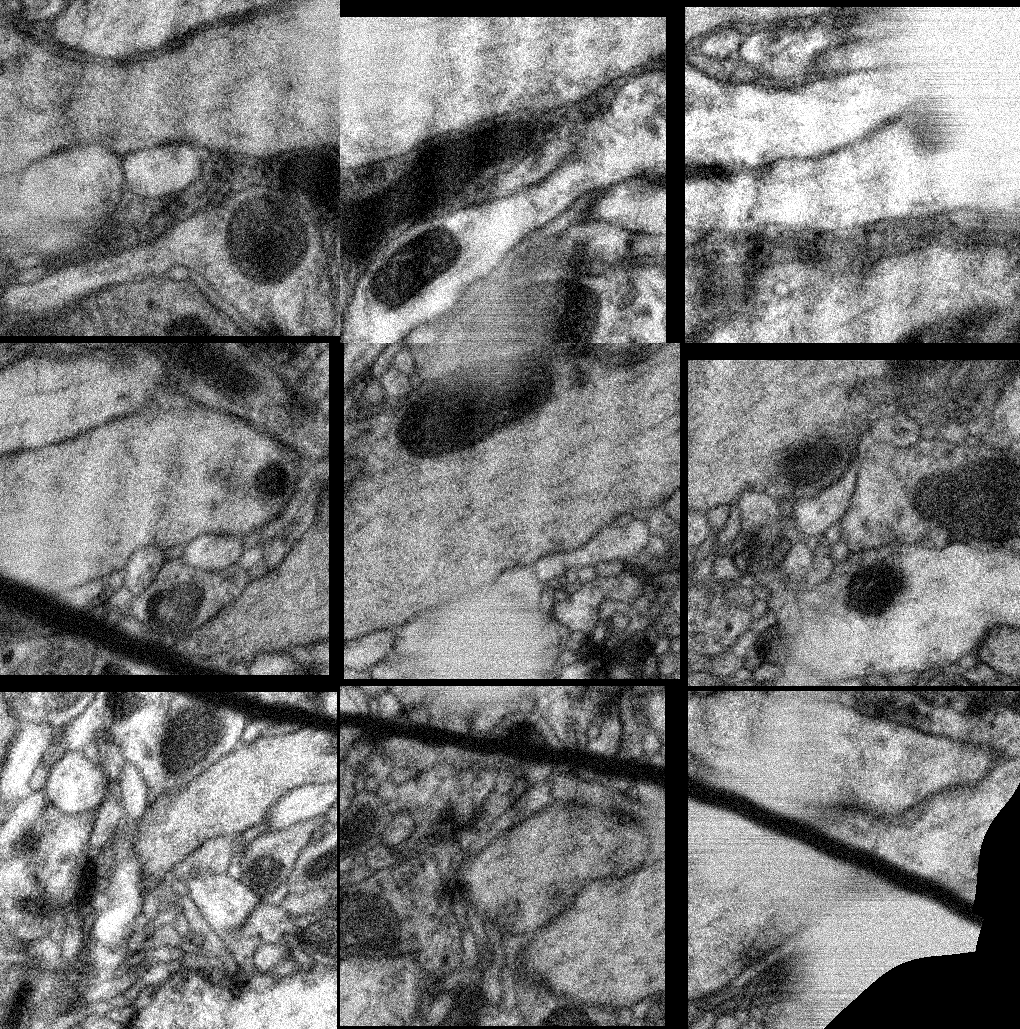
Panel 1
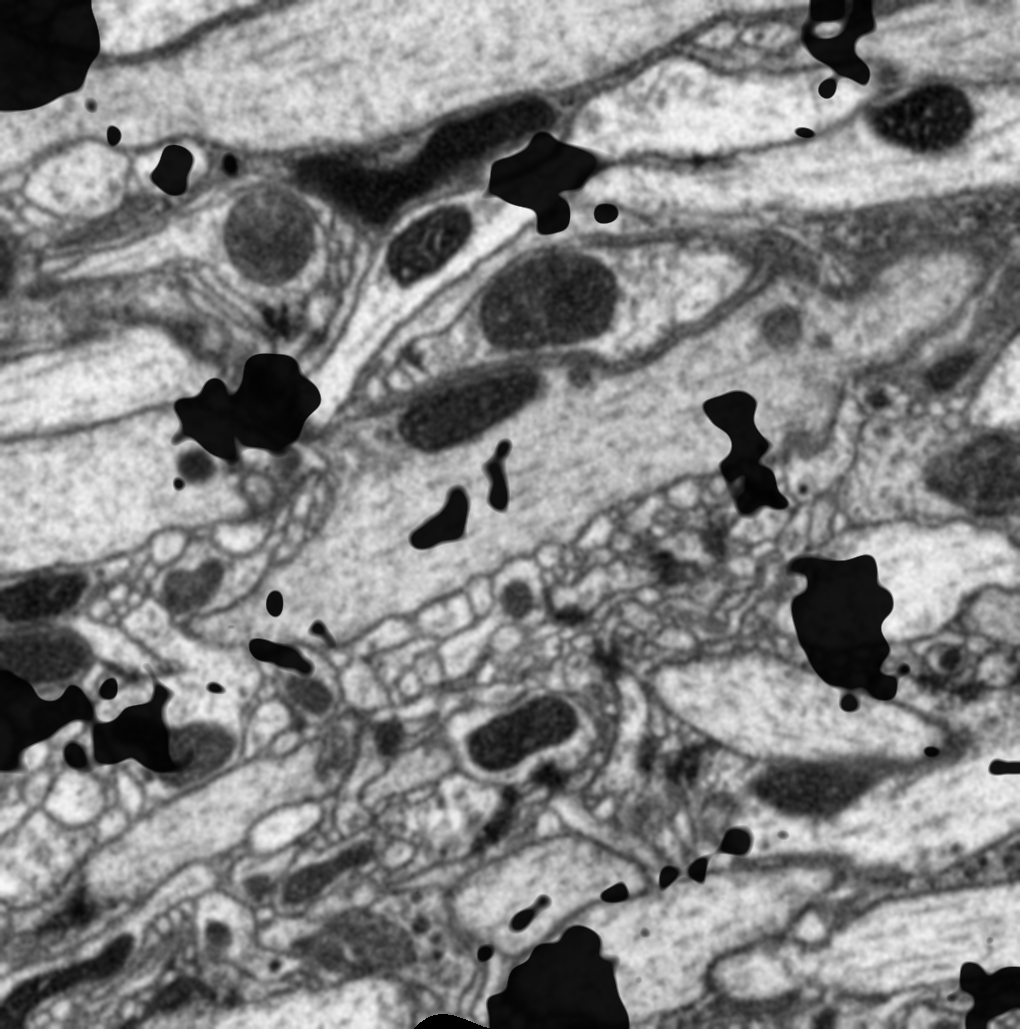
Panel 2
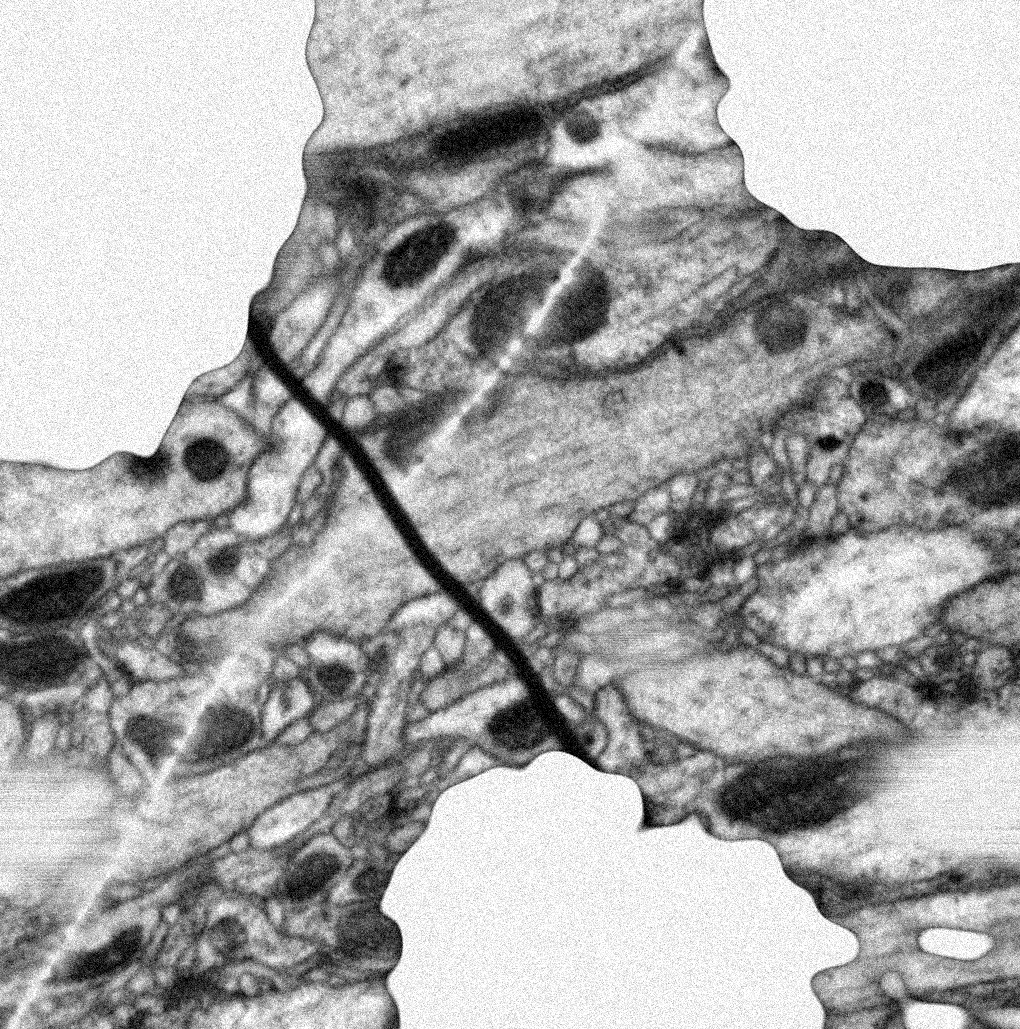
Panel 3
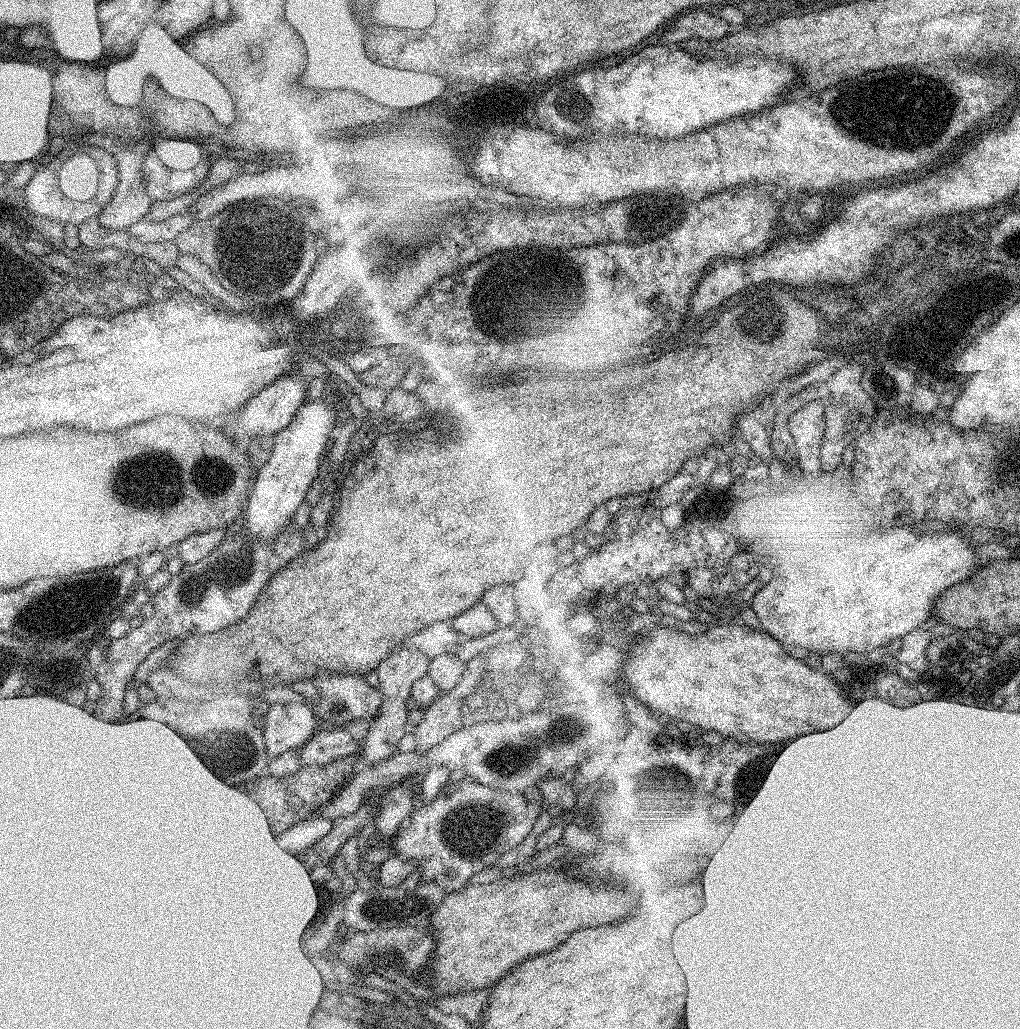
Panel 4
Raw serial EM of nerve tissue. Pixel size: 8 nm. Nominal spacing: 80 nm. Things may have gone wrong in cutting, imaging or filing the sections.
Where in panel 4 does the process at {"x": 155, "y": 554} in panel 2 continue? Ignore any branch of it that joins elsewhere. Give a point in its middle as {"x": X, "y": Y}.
{"x": 191, "y": 550}

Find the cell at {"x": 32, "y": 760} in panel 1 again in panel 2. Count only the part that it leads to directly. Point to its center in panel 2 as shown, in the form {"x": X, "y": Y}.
{"x": 35, "y": 752}

